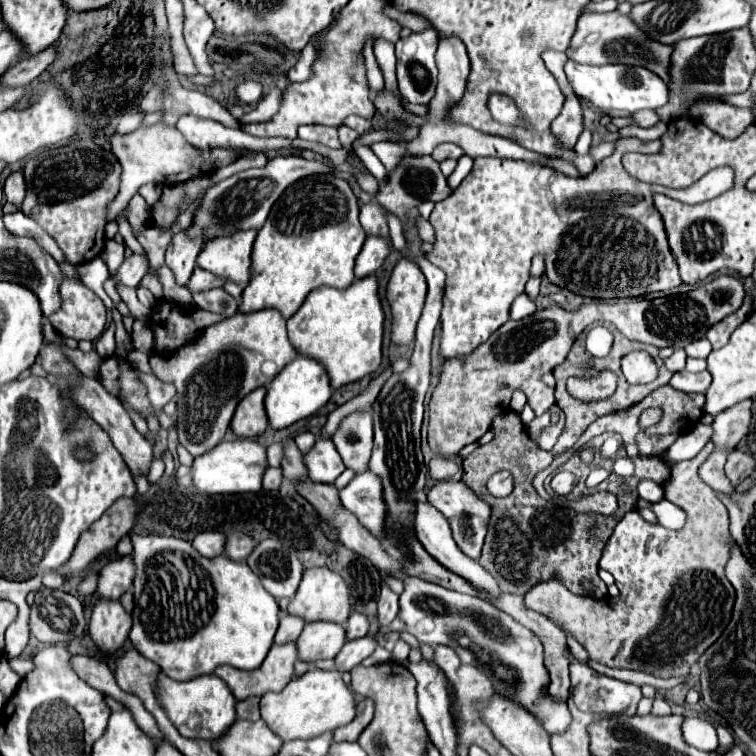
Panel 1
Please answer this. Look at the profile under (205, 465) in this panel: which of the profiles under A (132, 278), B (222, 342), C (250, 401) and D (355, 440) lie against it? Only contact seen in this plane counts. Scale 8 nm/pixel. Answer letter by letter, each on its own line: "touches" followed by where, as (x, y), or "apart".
A: apart
B: touches (210, 449)
C: touches (246, 437)
D: apart

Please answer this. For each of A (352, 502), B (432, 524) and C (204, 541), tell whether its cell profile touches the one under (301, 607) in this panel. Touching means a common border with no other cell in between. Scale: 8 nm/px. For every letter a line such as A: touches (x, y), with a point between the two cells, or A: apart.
A: apart
B: apart
C: apart

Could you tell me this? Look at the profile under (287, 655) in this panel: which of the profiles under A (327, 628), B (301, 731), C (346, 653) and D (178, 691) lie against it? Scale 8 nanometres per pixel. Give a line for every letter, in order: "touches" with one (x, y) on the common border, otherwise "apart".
A: touches (296, 650)
B: touches (281, 690)
C: apart
D: touches (226, 684)

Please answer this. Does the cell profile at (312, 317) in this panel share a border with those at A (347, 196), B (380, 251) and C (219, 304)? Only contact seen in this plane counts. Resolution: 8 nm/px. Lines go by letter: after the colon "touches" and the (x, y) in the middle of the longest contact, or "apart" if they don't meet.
A: touches (318, 287)
B: touches (365, 275)
C: apart

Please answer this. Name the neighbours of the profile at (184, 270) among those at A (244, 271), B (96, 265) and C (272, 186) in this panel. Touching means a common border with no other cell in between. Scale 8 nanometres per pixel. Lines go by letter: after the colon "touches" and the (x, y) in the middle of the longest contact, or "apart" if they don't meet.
A: touches (198, 254)
B: apart
C: touches (192, 238)

